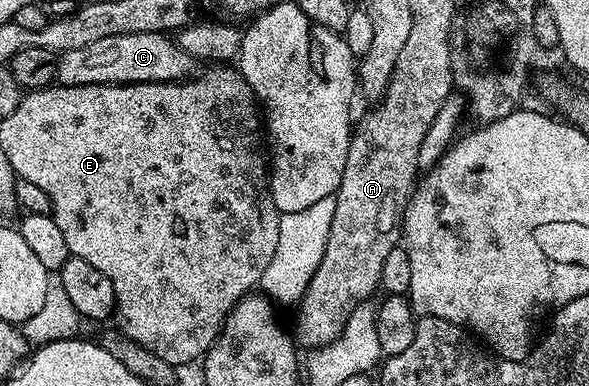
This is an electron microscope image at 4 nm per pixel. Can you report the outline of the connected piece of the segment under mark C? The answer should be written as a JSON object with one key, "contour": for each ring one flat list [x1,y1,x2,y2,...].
{"contour":[[161,31,156,33,120,33,116,37,104,37,83,45,80,49,68,49,56,59,56,79,63,87,83,87,97,83,176,83,193,74,196,67,191,55,184,53,177,42]]}

